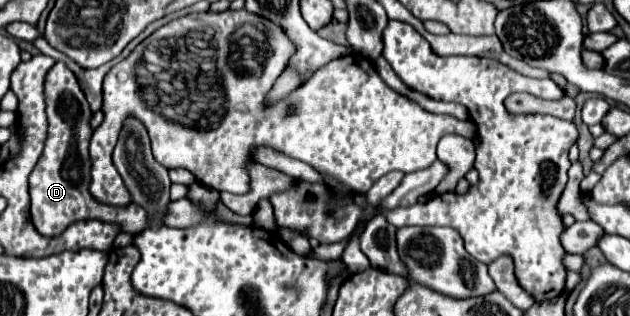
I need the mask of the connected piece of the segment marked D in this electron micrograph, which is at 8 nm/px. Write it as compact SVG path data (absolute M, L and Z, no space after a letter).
M58 61L46 75L46 113L48 113L48 143L30 173L30 215L32 223L44 237L60 235L70 223L80 219L100 219L108 223L120 223L122 231L138 235L146 225L146 211L136 203L126 207L106 205L90 195L90 139L92 139L92 113L86 97L78 85L76 75Z

